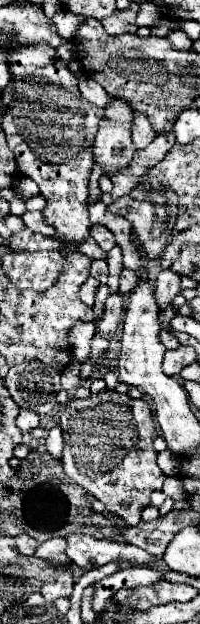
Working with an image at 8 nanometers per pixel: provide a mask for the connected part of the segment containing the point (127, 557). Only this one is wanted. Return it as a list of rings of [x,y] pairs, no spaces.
[[[87,534],[67,536],[65,554],[81,570],[93,570],[107,562],[127,562],[133,566],[147,566],[157,560],[155,556],[147,554],[145,550],[139,550],[139,546],[119,544],[113,540],[97,540]]]

